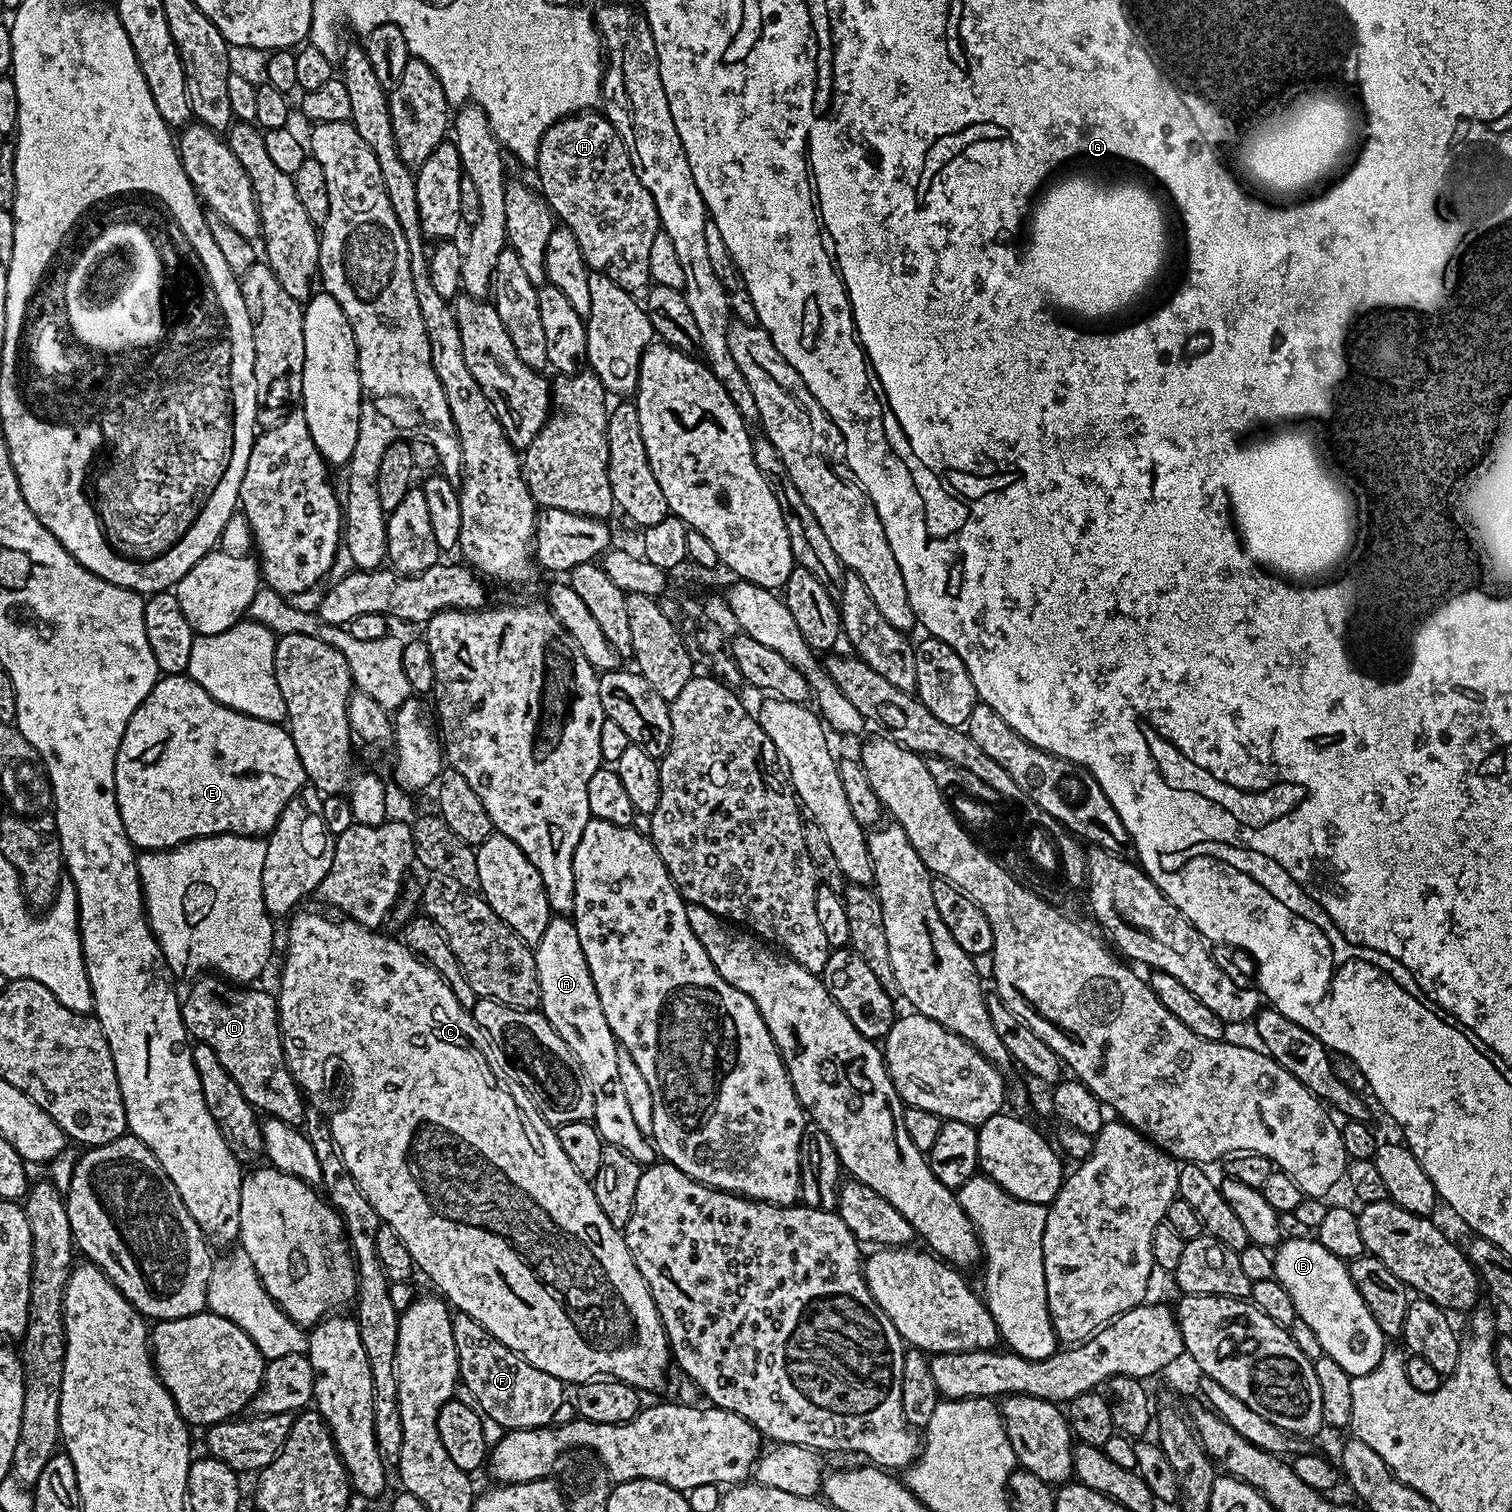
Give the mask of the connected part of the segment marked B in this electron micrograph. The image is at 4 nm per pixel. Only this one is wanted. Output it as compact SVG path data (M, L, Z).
M1284 1238L1274 1252L1274 1279L1286 1286L1299 1323L1304 1323L1316 1335L1323 1355L1334 1358L1334 1362L1353 1377L1370 1374L1370 1370L1378 1366L1386 1351L1386 1337L1378 1322L1374 1322L1374 1314L1366 1310L1366 1302L1362 1302L1362 1294L1358 1294L1343 1259L1316 1238Z

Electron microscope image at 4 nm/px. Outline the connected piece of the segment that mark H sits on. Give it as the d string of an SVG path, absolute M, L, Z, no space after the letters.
M596 110L575 112L572 116L562 117L554 126L550 126L550 130L546 130L546 134L538 146L538 158L534 165L536 176L540 179L540 186L538 185L538 188L544 199L548 201L549 207L555 213L555 219L563 227L569 228L574 234L574 238L578 238L578 246L582 250L584 261L587 262L589 269L593 272L606 274L606 278L618 282L618 286L622 286L622 290L626 290L626 294L630 294L636 300L644 302L648 298L649 289L654 284L650 274L650 246L654 243L656 233L661 231L658 210L654 206L654 198L650 198L650 190L646 190L646 186L642 186L642 182L638 182L638 174L634 174L628 148L624 145L624 139L618 134L615 123L609 117L607 120L606 117L599 116L598 113L599 111Z

